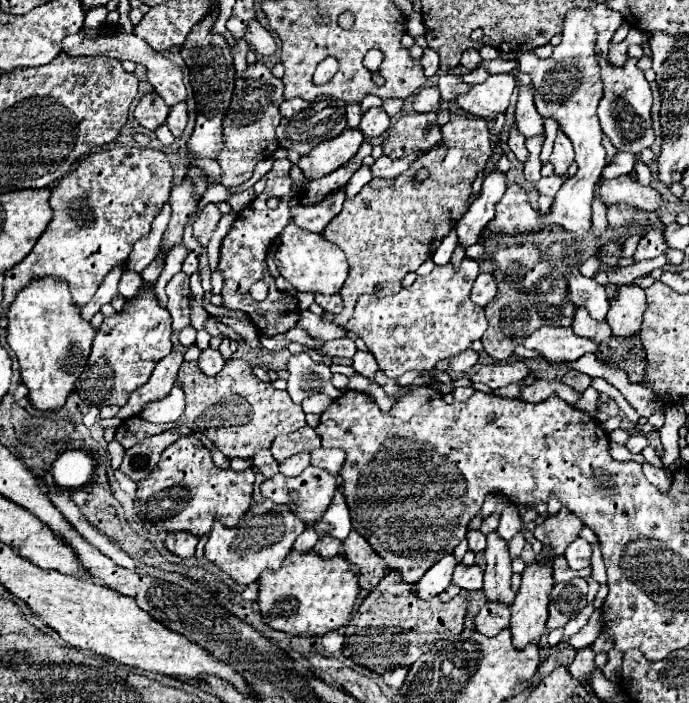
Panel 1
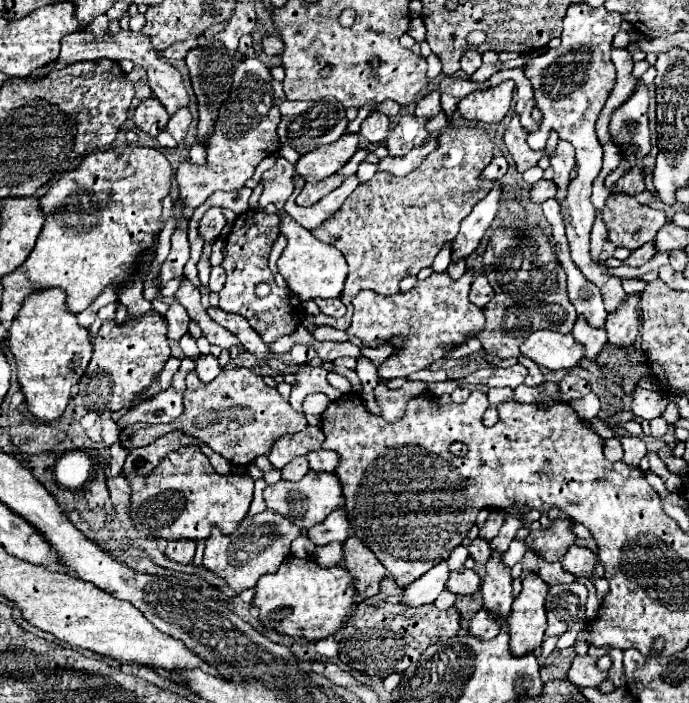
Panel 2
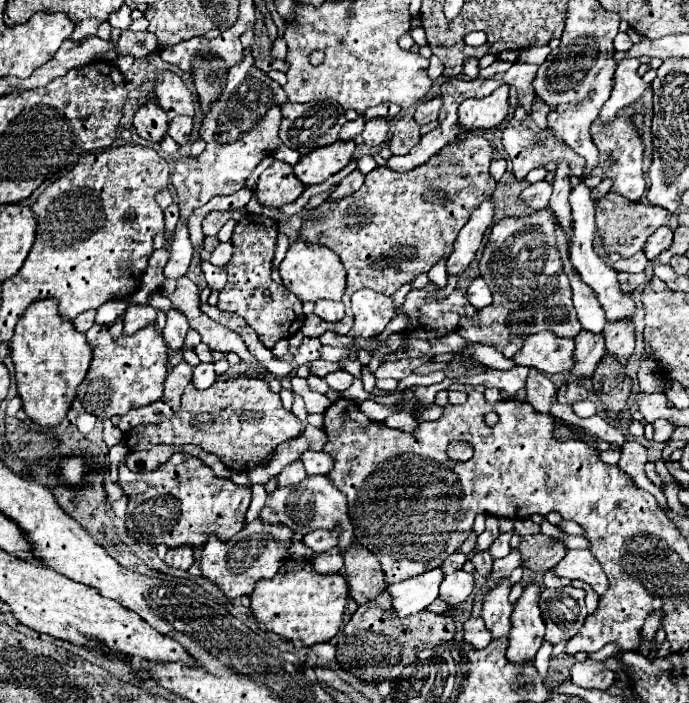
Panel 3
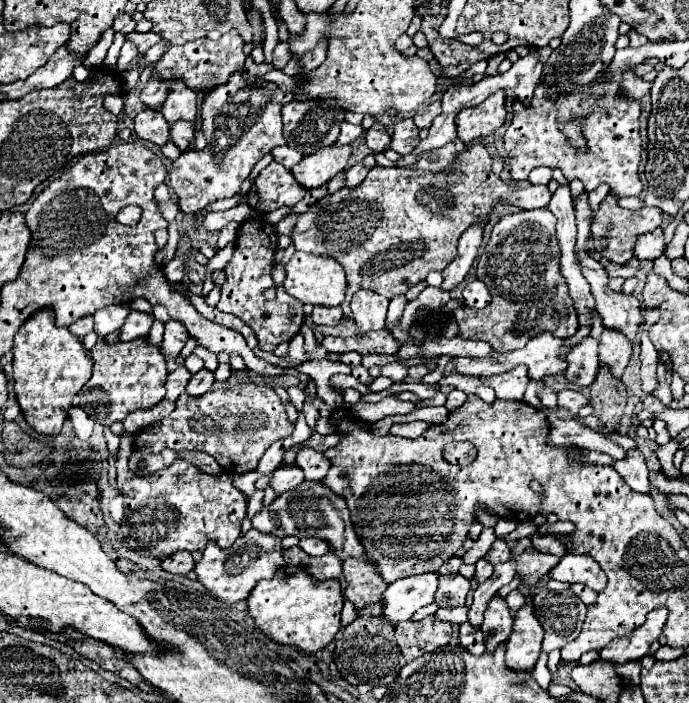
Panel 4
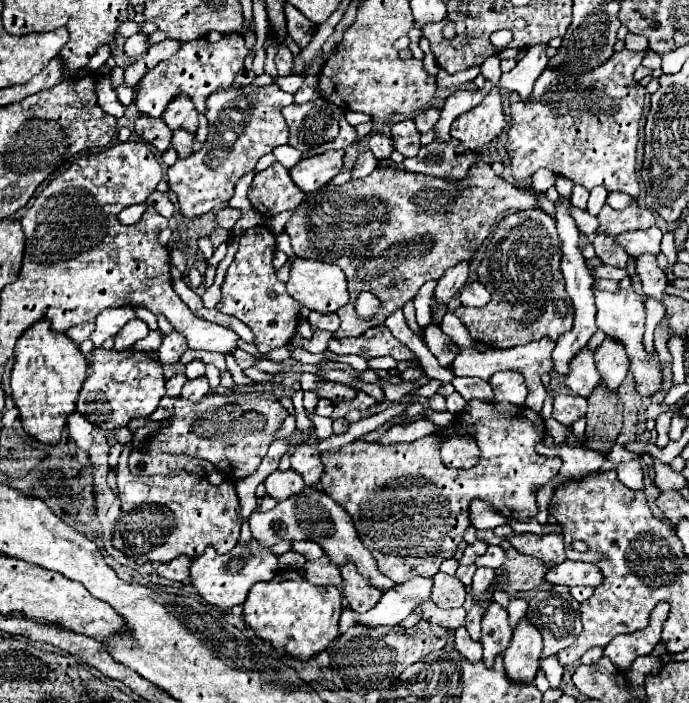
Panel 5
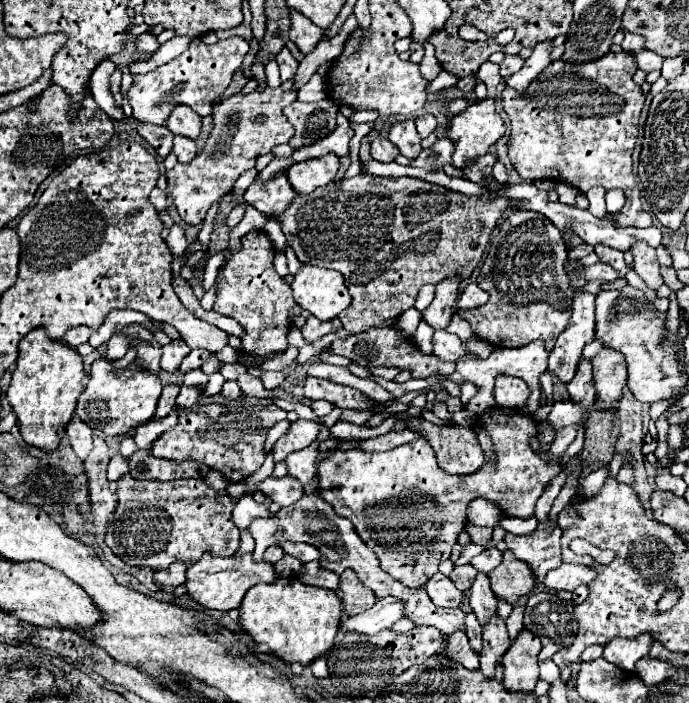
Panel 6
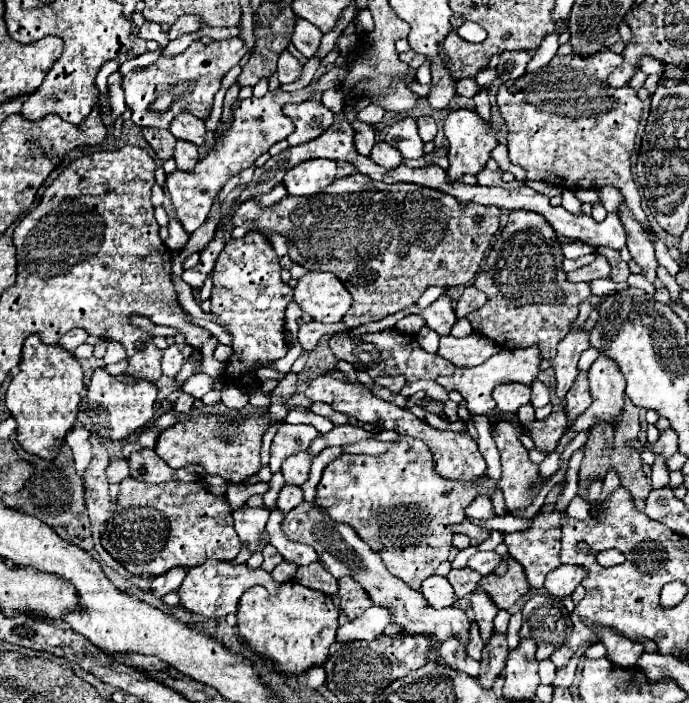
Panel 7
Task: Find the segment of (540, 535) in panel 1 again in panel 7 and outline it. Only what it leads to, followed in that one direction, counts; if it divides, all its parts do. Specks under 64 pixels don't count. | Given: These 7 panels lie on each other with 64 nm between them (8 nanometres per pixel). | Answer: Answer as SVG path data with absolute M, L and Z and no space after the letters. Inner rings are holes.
M506 556L504 562L508 564L506 574L488 574L480 580L480 584L484 584L484 590L492 596L492 600L496 600L498 608L510 608L520 596L530 590L522 564L518 564L512 556Z

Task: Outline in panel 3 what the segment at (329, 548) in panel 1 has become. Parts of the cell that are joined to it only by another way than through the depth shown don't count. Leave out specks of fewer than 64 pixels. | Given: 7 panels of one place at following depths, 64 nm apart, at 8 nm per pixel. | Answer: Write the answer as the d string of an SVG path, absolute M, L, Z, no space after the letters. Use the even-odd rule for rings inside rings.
M334 546L328 552L322 552L316 556L316 562L312 562L314 570L320 574L332 574L332 572L340 572L342 570L342 554L340 548Z

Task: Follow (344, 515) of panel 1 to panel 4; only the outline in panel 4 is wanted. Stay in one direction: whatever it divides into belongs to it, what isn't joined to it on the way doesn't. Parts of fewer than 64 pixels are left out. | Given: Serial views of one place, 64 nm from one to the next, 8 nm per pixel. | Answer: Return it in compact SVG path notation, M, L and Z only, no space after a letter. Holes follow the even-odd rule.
M302 538L298 542L298 546L304 552L308 552L310 556L322 556L322 554L326 554L330 550L330 544L326 540L320 540L320 538Z

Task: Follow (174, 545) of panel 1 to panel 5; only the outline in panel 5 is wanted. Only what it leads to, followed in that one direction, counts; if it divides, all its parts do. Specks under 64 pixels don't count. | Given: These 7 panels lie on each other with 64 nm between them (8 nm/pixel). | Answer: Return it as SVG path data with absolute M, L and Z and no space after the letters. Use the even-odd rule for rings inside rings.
M178 556L166 564L156 564L156 572L174 582L184 582L190 576L190 566L192 566L192 560L188 556Z

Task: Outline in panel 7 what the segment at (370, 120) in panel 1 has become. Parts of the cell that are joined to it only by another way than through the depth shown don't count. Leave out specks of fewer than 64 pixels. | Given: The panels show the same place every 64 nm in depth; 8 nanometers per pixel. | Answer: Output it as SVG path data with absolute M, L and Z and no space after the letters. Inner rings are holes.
M380 140L380 142L374 144L370 158L372 158L376 164L384 166L384 168L396 168L396 166L402 162L400 152L398 152L396 148L392 148L392 146L390 146L388 142L384 142L384 140Z

